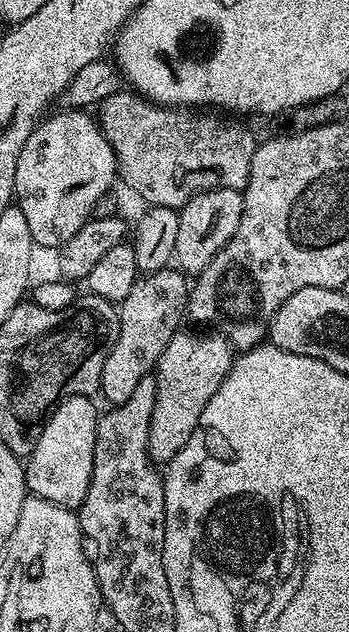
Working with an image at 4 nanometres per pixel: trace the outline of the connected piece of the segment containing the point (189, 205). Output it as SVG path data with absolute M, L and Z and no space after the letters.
M210 189L204 193L196 193L178 210L177 241L174 253L174 264L184 274L198 275L209 267L213 255L233 239L237 231L237 223L241 223L243 214L243 195L237 189Z

